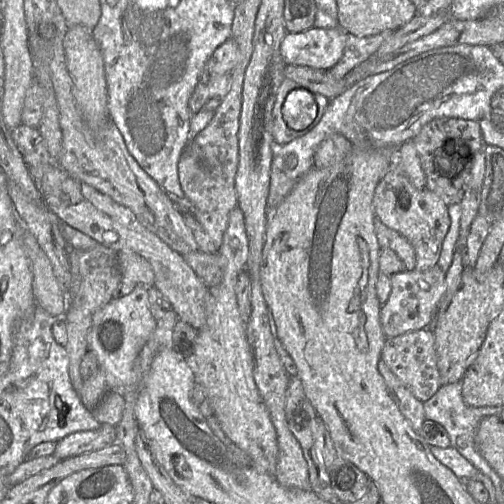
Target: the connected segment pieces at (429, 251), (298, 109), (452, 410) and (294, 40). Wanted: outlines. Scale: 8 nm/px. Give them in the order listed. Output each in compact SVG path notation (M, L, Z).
M396 157L392 159L387 174L375 189L373 209L381 222L400 233L412 244L416 253L415 270L428 270L437 264L451 224L448 205L427 188L415 188L399 168Z
M297 88L289 92L282 107L286 124L292 129L306 129L315 120L318 105L312 92Z
M462 382L441 386L441 388L426 402L423 403L425 418L442 425L447 431L450 446L466 458L478 471L485 476L491 476L494 469L480 454L476 445L476 433L482 419L488 416L499 415L501 407L471 407L462 397Z
M312 27L303 32L288 32L281 42L280 53L286 65L329 70L343 56L346 40L347 33L339 27Z

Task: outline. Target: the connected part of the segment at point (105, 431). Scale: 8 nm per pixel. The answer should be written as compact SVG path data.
M101 424L95 430L72 433L57 442L53 456L60 461L116 443L116 427Z

